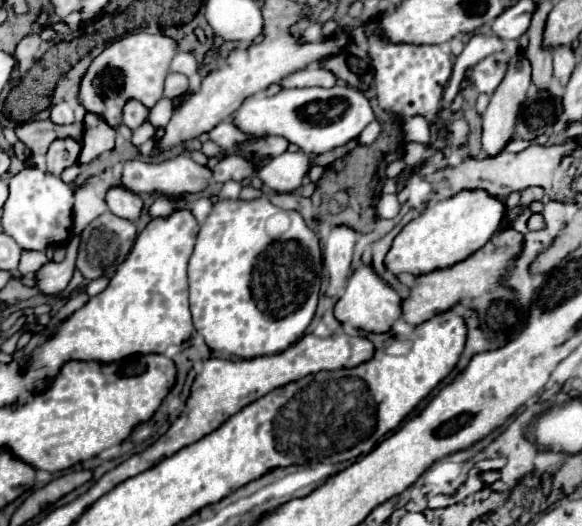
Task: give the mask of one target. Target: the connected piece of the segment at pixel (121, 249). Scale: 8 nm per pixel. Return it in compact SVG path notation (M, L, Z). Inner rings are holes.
M110 211L102 213L92 223L88 223L86 229L80 233L76 269L82 273L82 277L86 281L92 281L98 277L112 277L116 273L116 269L122 265L122 261L126 259L126 255L130 253L136 235L138 235L138 231L136 231L136 225L132 221L116 217Z

